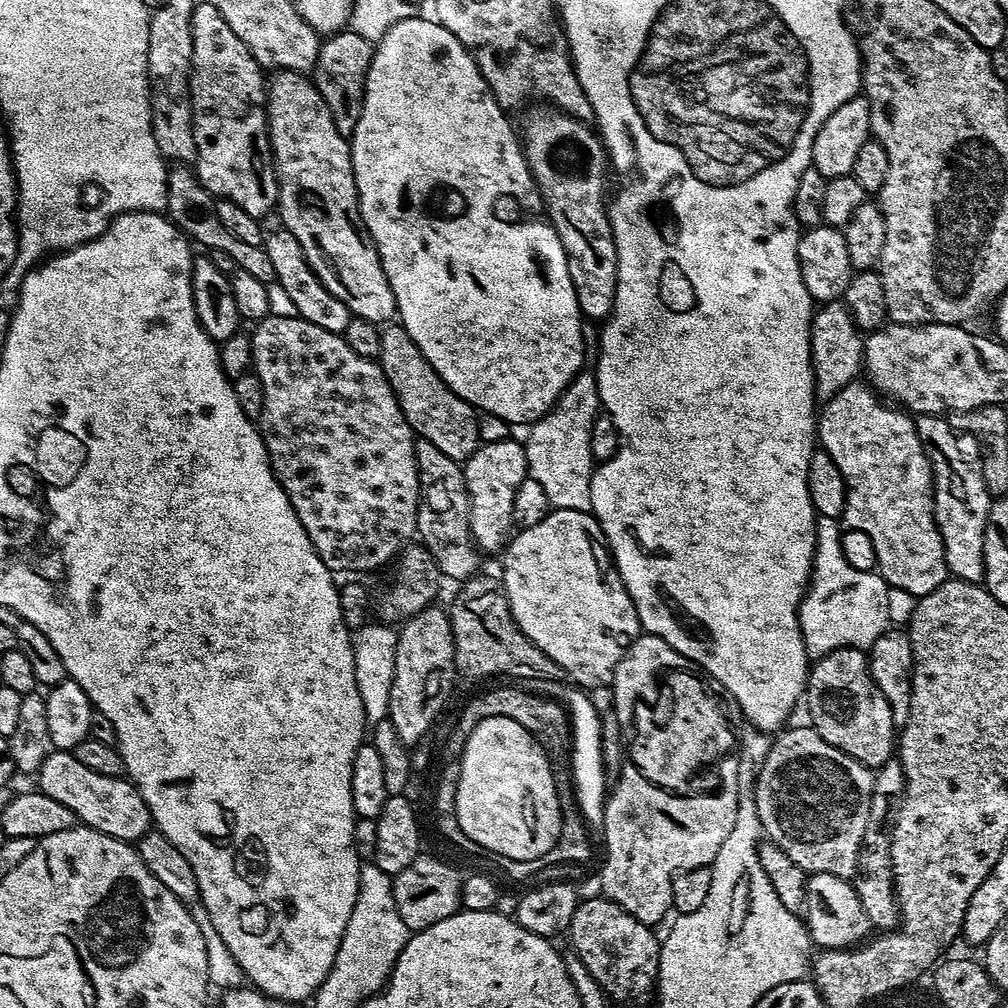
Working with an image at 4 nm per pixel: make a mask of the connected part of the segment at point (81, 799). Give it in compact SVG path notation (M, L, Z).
M53 750L41 763L38 788L50 798L68 806L83 827L93 828L119 840L136 842L153 827L152 816L135 784L120 776L107 776L83 764L71 751Z

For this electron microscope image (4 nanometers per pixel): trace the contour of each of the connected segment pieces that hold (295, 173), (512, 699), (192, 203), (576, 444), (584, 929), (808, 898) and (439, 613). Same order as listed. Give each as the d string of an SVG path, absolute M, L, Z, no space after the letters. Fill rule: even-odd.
M276 70L266 84L268 110L268 141L276 165L278 198L276 208L284 229L298 240L301 254L309 270L319 280L319 287L329 297L345 304L353 317L368 312L368 296L376 296L376 288L384 288L386 274L380 265L380 255L364 229L360 199L352 169L352 145L349 137L335 129L334 118L313 81L301 72Z
M512 686L516 688L492 688L489 692L480 692L464 709L460 712L460 717L456 720L456 725L449 730L448 736L456 743L456 746L462 746L470 738L474 726L486 718L502 716L504 718L514 718L518 726L528 730L533 738L540 743L542 748L548 748L552 752L552 772L567 772L564 769L564 744L568 744L570 739L570 730L568 729L569 714L563 703L555 704L552 700L543 700L540 696L535 696L532 692L523 692L523 687Z
M172 166L168 168L168 207L166 215L189 241L201 244L205 250L222 250L225 254L230 254L234 258L237 268L246 270L246 274L258 278L258 282L269 285L276 280L273 263L270 262L269 255L262 246L249 246L246 242L238 242L216 213L216 200L202 186L202 182L196 176L195 171L188 166Z
M581 370L570 382L570 386L562 390L556 405L527 429L528 440L525 439L523 445L528 463L528 476L534 482L540 483L542 490L546 490L546 498L553 509L565 508L589 513L593 511L594 501L590 498L590 486L594 483L594 461L590 450L590 430L601 408L602 398L598 394L595 371Z
M597 896L588 900L583 899L576 908L574 918L571 919L568 938L572 940L571 951L576 952L578 958L582 960L585 970L593 976L594 982L601 987L604 996L620 1002L620 1000L640 1000L656 987L661 941L653 932L655 931L649 925L628 915L614 902L606 897Z
M814 872L808 876L802 923L808 929L813 945L820 950L852 948L867 941L874 928L866 918L866 910L862 910L862 902L858 902L858 894L851 879L821 872Z
M429 606L405 621L398 632L387 719L404 744L414 746L432 729L456 679L453 632L447 611Z

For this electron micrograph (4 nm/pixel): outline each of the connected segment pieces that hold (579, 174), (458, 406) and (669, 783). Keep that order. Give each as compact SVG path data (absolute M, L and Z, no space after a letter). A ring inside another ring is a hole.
M536 107L540 108L534 109L524 120L524 132L522 128L524 158L544 201L547 219L562 242L580 315L589 321L603 322L612 313L618 278L618 245L612 237L606 200L604 204L610 157L603 139L593 129L592 133L585 121L575 120L558 108Z
M352 318L342 335L354 354L362 358L378 357L378 363L399 400L400 409L417 437L438 447L447 457L461 462L479 447L477 411L450 391L402 324L392 322L380 329L370 321ZM379 330L383 330L381 336Z
M687 660L686 666L682 668L667 667L660 671L651 686L652 689L637 695L634 700L636 705L632 712L636 715L636 721L632 724L630 762L657 787L680 790L683 784L690 783L703 768L710 767L715 760L723 761L723 756L732 748L732 724L728 721L728 712L720 697L722 688L694 660Z

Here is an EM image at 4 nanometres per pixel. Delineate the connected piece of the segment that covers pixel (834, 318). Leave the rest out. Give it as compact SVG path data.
M824 302L813 311L810 354L817 401L823 402L834 398L838 390L853 383L861 375L864 367L864 342L865 337L850 318L848 308L842 302Z

